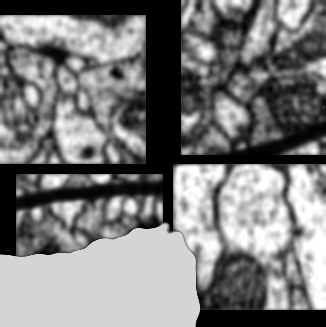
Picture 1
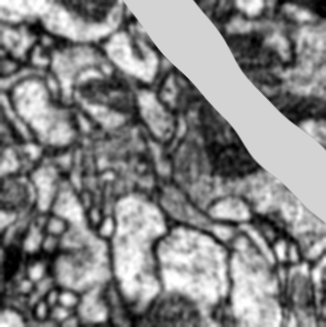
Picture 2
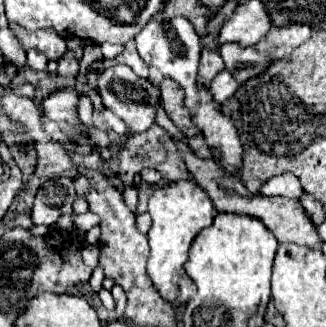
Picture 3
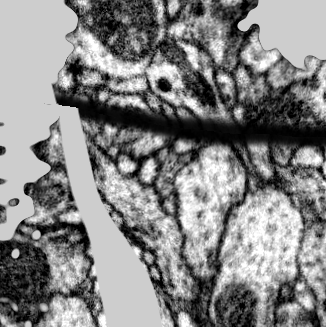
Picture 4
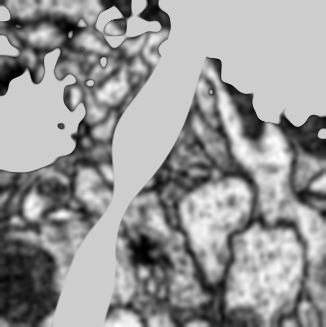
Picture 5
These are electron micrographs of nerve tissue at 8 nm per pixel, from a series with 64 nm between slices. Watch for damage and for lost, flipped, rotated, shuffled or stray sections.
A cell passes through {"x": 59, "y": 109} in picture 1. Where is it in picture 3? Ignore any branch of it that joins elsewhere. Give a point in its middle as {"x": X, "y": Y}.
{"x": 61, "y": 105}

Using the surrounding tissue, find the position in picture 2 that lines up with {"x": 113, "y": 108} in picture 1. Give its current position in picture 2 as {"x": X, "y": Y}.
{"x": 84, "y": 82}

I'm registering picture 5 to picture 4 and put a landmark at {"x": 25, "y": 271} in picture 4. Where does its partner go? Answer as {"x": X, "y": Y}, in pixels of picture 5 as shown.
{"x": 18, "y": 267}

